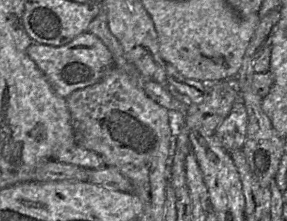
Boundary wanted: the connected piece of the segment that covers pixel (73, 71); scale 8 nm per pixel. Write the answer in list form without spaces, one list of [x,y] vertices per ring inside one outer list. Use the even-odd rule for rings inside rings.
[[[88,32],[59,47],[33,43],[27,53],[45,75],[55,93],[63,98],[69,97],[76,90],[98,83],[114,66],[113,56],[106,45]]]

